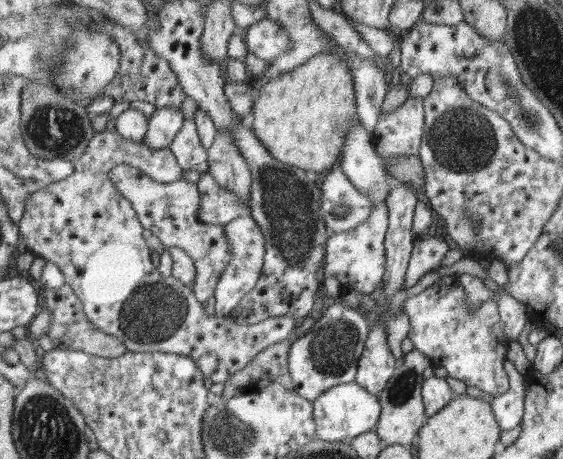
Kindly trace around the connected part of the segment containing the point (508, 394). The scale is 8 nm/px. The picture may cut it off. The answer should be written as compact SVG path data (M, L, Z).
M512 362L503 363L504 373L509 380L509 388L500 395L488 396L476 387L466 387L466 395L477 400L489 402L493 417L502 430L510 430L522 424L525 416L524 397L526 396L526 376L528 373L517 372Z

